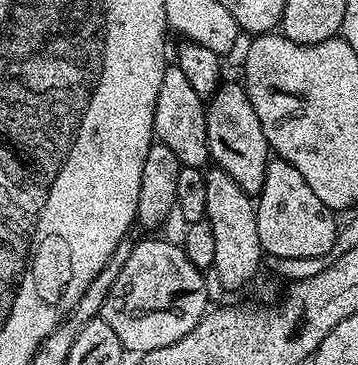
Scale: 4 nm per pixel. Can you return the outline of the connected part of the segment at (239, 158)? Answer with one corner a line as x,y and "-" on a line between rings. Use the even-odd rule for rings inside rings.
220,83
219,89
212,94
205,104
207,110
207,137
209,138
209,154
214,167
225,170
241,190
251,197
258,197
265,186
265,170
267,161
273,153
267,145
265,130
261,130
261,122
257,119
257,110
253,110
253,102
249,102
249,94
242,83

